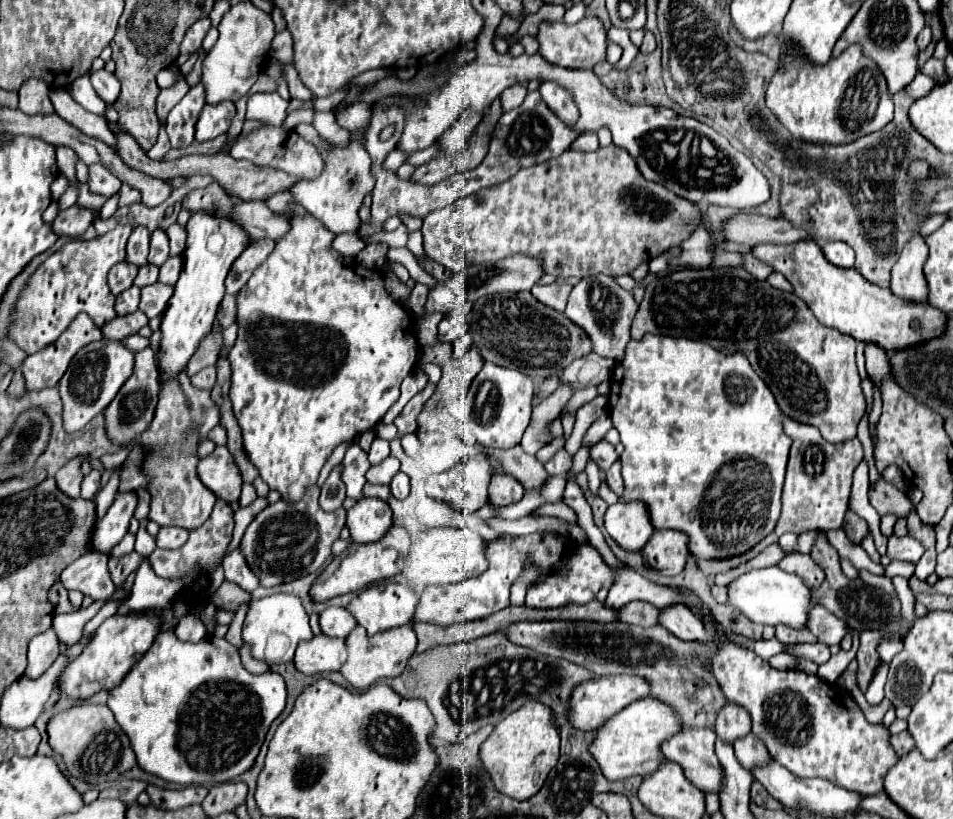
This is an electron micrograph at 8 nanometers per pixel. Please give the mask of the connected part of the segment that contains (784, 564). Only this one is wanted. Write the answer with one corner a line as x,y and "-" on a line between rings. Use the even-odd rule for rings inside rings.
792,553
786,555
778,561
778,567
784,571
792,571
798,577
806,579
806,583
810,583
812,587
820,587
820,583
824,581
824,569
810,557
810,555
802,555
802,553

